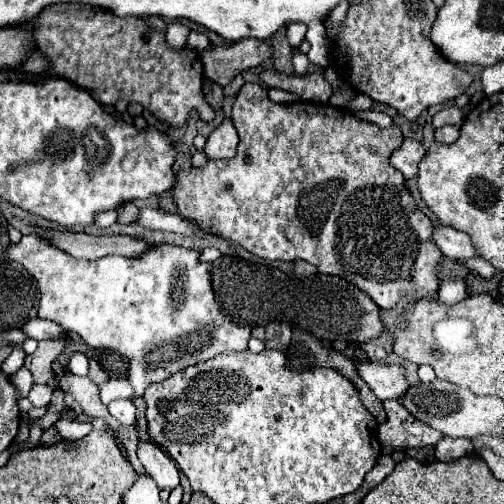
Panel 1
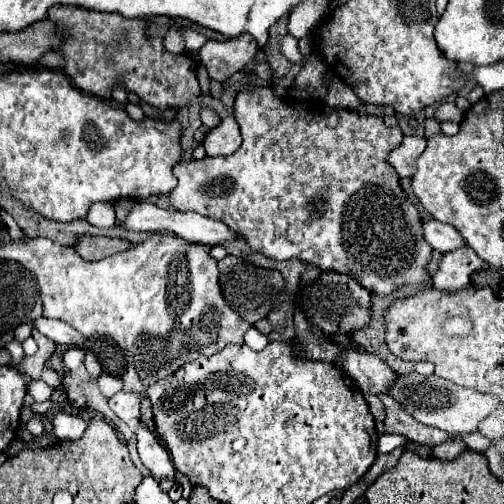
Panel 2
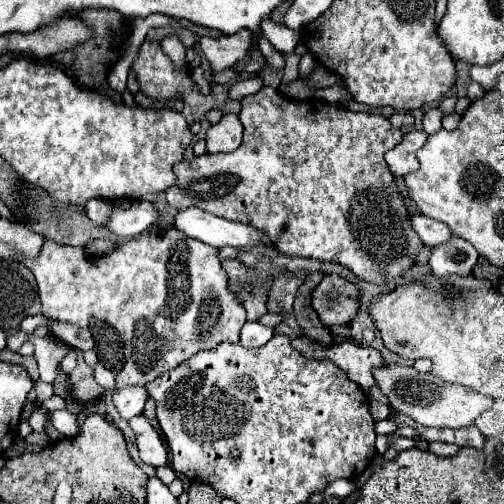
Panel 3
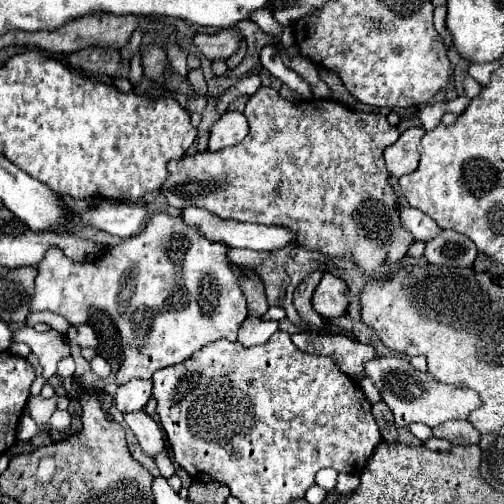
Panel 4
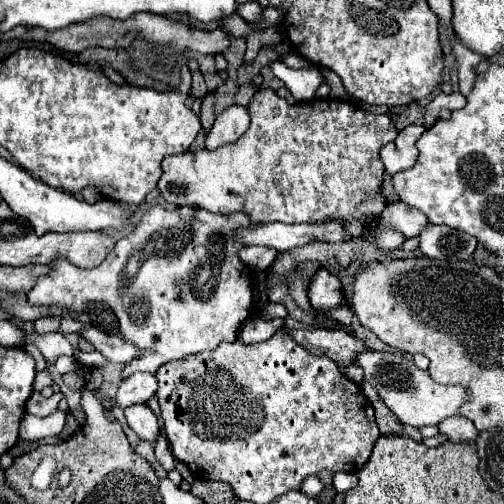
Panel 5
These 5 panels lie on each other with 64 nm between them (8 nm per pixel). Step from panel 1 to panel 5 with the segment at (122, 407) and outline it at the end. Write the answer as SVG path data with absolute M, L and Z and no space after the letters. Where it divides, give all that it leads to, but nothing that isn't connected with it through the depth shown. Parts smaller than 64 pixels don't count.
M136 372L128 380L122 380L122 384L116 392L116 406L126 410L132 404L146 404L148 398L156 394L156 388L158 388L158 382L156 382L154 374Z

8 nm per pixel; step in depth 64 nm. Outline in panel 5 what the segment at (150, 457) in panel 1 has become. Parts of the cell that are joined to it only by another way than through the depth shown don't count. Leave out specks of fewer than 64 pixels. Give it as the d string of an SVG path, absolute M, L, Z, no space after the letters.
M136 404L136 406L128 408L126 422L140 436L140 440L144 440L148 444L156 444L158 434L160 434L160 426L158 426L156 416L152 414L152 410L146 404Z

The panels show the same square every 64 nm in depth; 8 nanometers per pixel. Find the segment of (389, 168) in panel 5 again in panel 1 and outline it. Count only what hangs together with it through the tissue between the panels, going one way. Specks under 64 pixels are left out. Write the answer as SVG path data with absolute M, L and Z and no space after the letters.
M406 138L404 144L390 156L390 164L404 174L404 178L414 178L418 172L418 164L424 158L426 150L418 140Z

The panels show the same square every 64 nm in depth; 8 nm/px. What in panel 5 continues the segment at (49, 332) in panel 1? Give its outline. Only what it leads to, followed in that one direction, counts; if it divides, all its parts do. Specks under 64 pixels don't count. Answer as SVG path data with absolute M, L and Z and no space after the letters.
M88 326L88 328L82 328L78 332L78 336L86 342L90 342L98 352L102 352L110 362L116 362L116 364L124 364L124 362L130 362L132 358L138 356L138 350L136 346L132 346L130 342L126 342L122 336L108 336L104 332L100 332L98 328L94 326Z

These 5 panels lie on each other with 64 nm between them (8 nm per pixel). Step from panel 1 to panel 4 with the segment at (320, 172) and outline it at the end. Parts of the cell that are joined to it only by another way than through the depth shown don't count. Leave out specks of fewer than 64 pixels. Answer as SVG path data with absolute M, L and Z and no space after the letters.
M262 86L256 94L252 94L246 102L246 110L244 116L248 120L250 132L248 136L232 146L232 148L224 148L218 152L196 152L194 156L184 156L180 160L172 160L168 164L170 176L162 186L162 192L168 200L170 206L174 208L186 208L186 206L198 206L204 208L220 218L232 218L238 222L254 222L254 224L266 224L266 226L284 226L290 232L294 232L294 242L296 246L304 246L310 248L312 252L322 252L326 256L332 258L344 258L344 260L352 260L364 274L368 276L376 276L382 270L390 270L394 272L402 258L408 254L408 248L414 244L412 236L408 236L408 232L404 232L404 228L400 228L400 216L398 216L398 196L394 194L392 186L388 184L388 170L384 164L384 148L388 148L390 144L394 144L400 138L400 132L396 126L392 126L386 116L382 114L366 114L366 112L354 112L348 106L334 102L334 100L318 100L318 98L308 98L308 100L300 100L300 102L288 102L284 100L274 88L266 88Z

